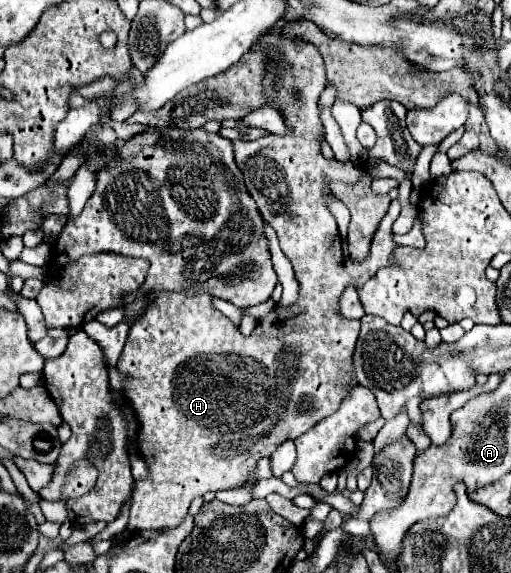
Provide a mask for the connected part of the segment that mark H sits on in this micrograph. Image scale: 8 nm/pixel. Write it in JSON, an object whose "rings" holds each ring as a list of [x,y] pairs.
{"rings":[[[276,25],[272,27],[272,31],[268,31],[264,37],[258,39],[258,43],[252,45],[252,51],[258,51],[258,47],[264,51],[268,63],[266,63],[266,77],[262,81],[262,91],[266,93],[266,98],[273,103],[273,107],[281,113],[284,125],[288,129],[286,135],[264,135],[256,141],[238,141],[234,143],[234,153],[236,153],[236,165],[238,169],[242,171],[244,175],[244,183],[248,187],[248,193],[252,195],[252,199],[256,201],[260,213],[262,213],[262,219],[278,233],[278,239],[280,239],[280,247],[284,251],[284,255],[290,259],[292,267],[294,267],[294,275],[296,275],[296,281],[300,285],[300,291],[298,291],[298,301],[288,305],[286,309],[292,313],[292,317],[286,317],[286,319],[280,319],[280,309],[282,305],[276,305],[274,311],[270,311],[266,317],[262,317],[252,335],[250,337],[242,337],[242,333],[236,329],[236,325],[232,321],[226,321],[226,317],[216,311],[212,305],[210,305],[210,299],[212,295],[208,293],[200,293],[200,295],[188,295],[188,293],[162,293],[156,301],[152,301],[150,309],[132,325],[130,329],[130,335],[126,339],[126,345],[122,349],[122,355],[118,357],[118,373],[122,373],[126,377],[124,381],[124,395],[128,397],[136,417],[138,417],[138,437],[136,437],[136,445],[138,445],[138,451],[140,451],[140,457],[144,459],[144,463],[148,465],[148,475],[146,479],[138,479],[136,485],[134,485],[134,491],[132,491],[132,507],[130,507],[130,521],[128,521],[128,529],[134,531],[134,529],[172,529],[176,525],[180,525],[180,521],[184,519],[184,515],[188,513],[188,507],[192,503],[194,497],[200,497],[208,491],[222,491],[222,489],[232,489],[236,485],[242,485],[244,481],[250,479],[250,469],[256,465],[256,461],[260,457],[270,457],[280,443],[288,441],[288,439],[296,439],[300,437],[302,433],[306,433],[308,429],[312,429],[318,421],[322,421],[324,417],[332,415],[342,399],[348,395],[348,389],[356,387],[358,381],[350,375],[352,373],[352,355],[354,355],[354,347],[356,347],[356,339],[358,339],[358,331],[360,331],[360,321],[358,319],[346,319],[340,315],[340,309],[338,309],[338,301],[342,297],[342,293],[346,291],[346,287],[354,287],[354,289],[360,289],[380,267],[388,265],[390,257],[392,257],[392,249],[396,247],[396,243],[392,241],[392,223],[398,219],[400,215],[400,201],[394,199],[394,209],[388,209],[388,213],[384,215],[384,219],[380,221],[374,237],[372,237],[372,245],[370,245],[370,253],[364,257],[363,262],[357,262],[352,260],[350,257],[344,257],[342,252],[342,238],[338,235],[338,227],[334,223],[334,217],[330,215],[330,211],[326,209],[326,191],[328,191],[328,185],[326,185],[326,179],[334,179],[334,181],[344,181],[344,183],[352,183],[352,181],[358,181],[358,177],[362,175],[362,165],[354,163],[354,161],[338,161],[328,160],[322,157],[320,152],[321,142],[324,139],[324,127],[320,123],[318,99],[320,99],[320,93],[324,91],[326,87],[326,71],[324,71],[324,61],[320,57],[320,51],[312,45],[312,43],[304,43],[304,41],[296,41],[288,35],[282,33],[282,25]]]}

